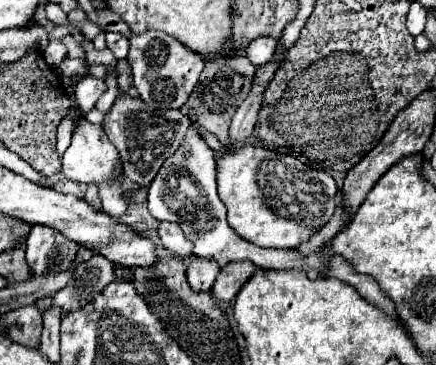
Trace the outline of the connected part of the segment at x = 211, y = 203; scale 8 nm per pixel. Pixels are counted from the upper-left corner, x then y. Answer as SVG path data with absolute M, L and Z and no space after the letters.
M191 125L185 139L183 139L183 143L181 143L181 147L163 163L163 167L155 175L153 183L149 185L147 207L149 207L151 215L157 221L175 221L175 223L179 223L183 227L185 235L193 241L193 255L211 257L221 267L231 263L231 261L245 261L247 259L247 261L253 261L255 265L259 265L263 269L301 269L301 271L315 269L315 271L321 273L321 277L335 277L335 279L341 279L341 281L353 285L365 301L379 307L387 315L395 317L395 321L399 325L403 325L397 311L395 311L395 305L379 289L379 283L371 275L367 277L367 275L357 273L351 267L351 263L347 263L341 255L337 255L337 253L329 255L327 253L329 245L323 245L319 251L313 251L311 255L303 255L299 249L263 249L263 247L257 247L253 243L247 243L247 241L239 239L239 235L235 235L235 231L231 231L231 227L227 223L225 205L221 203L221 199L217 195L215 175L217 175L217 167L215 167L213 151L205 145L201 135Z

